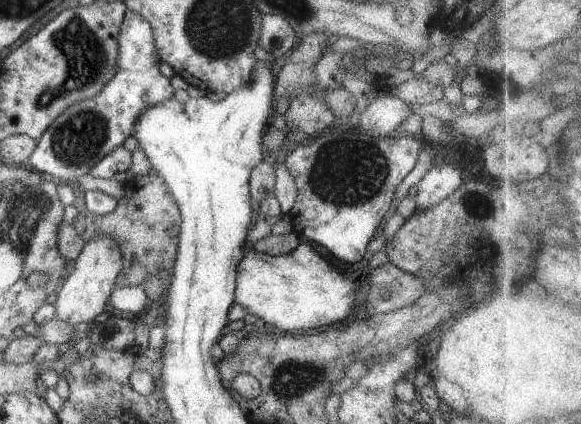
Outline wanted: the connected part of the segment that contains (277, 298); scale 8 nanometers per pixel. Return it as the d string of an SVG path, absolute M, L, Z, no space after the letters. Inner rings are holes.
M300 243L290 253L269 256L258 253L248 246L242 261L238 264L235 289L235 302L243 305L251 314L274 325L279 333L298 331L298 329L318 329L335 323L346 322L358 317L361 307L356 302L356 285L352 279L344 277L336 265L324 259L310 243Z

